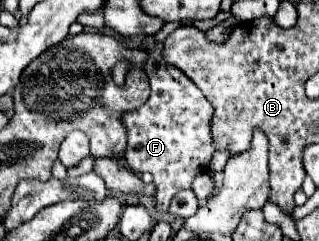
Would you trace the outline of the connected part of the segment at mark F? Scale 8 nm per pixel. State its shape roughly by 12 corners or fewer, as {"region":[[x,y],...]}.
{"region":[[144,37],[152,95],[126,111],[126,165],[156,211],[208,173],[212,105]]}

